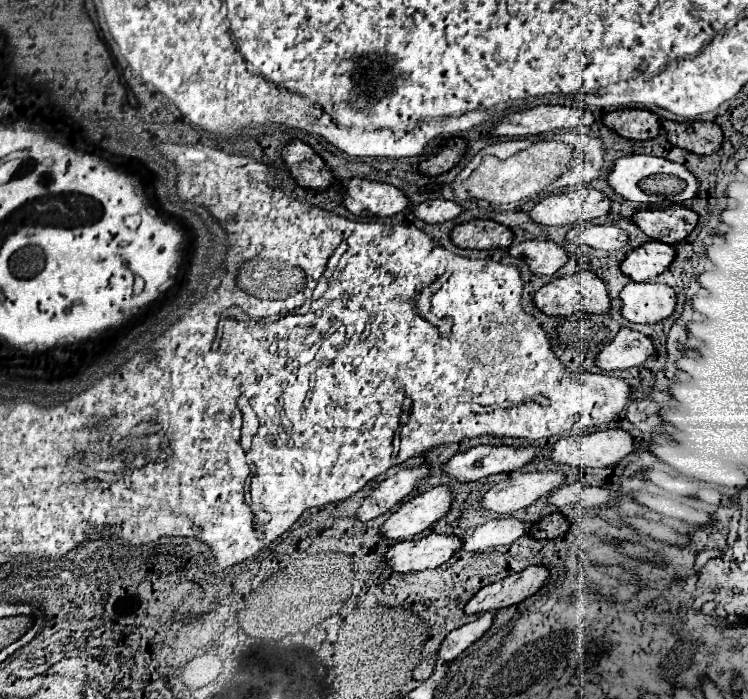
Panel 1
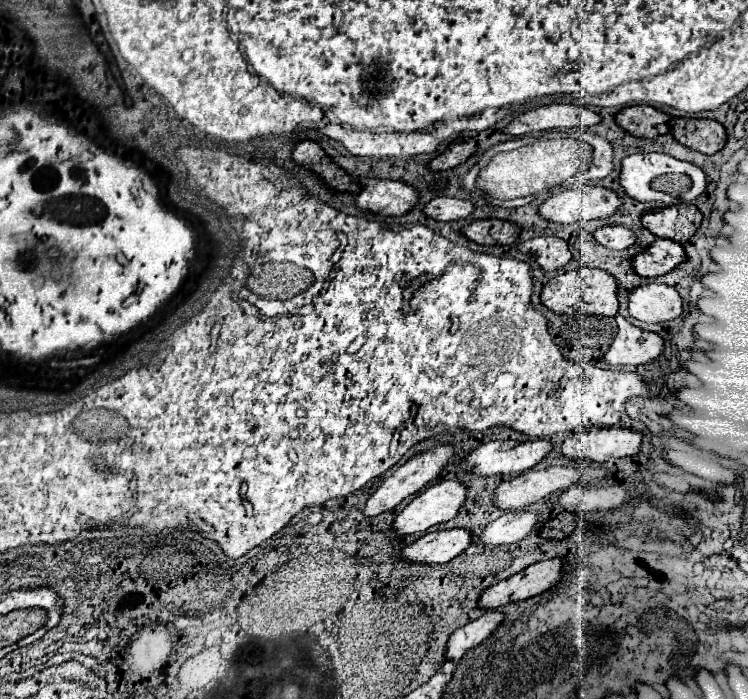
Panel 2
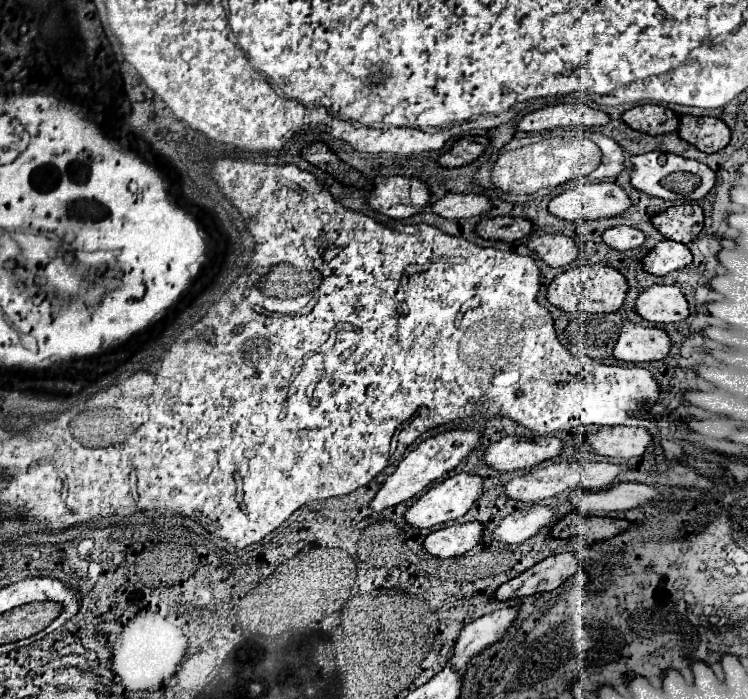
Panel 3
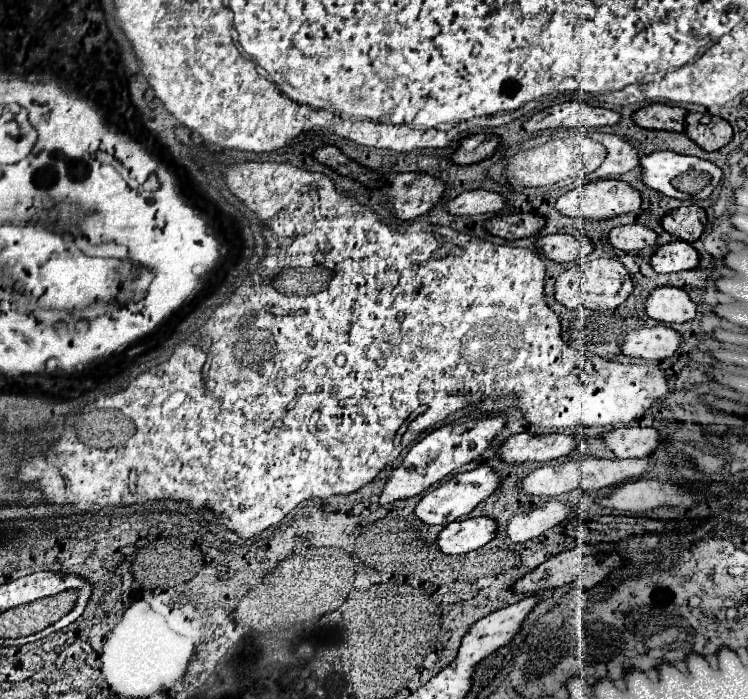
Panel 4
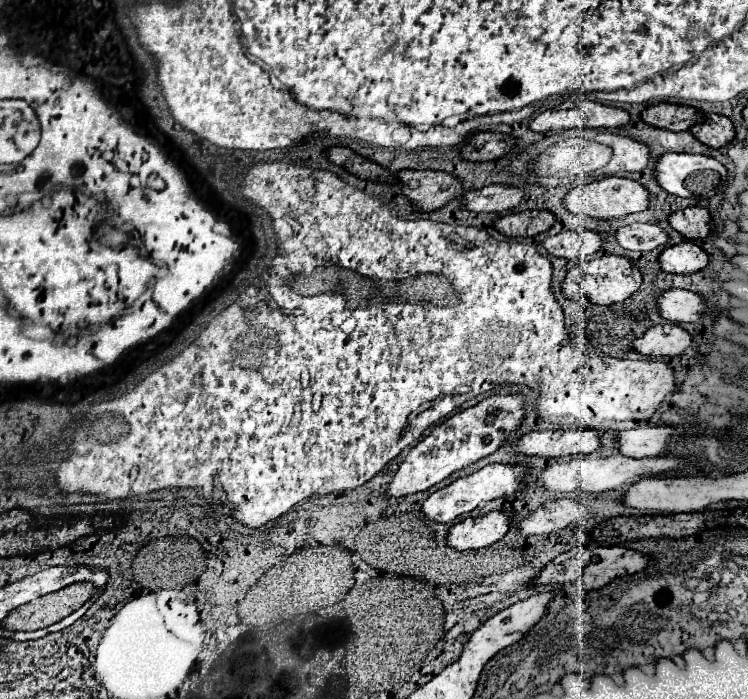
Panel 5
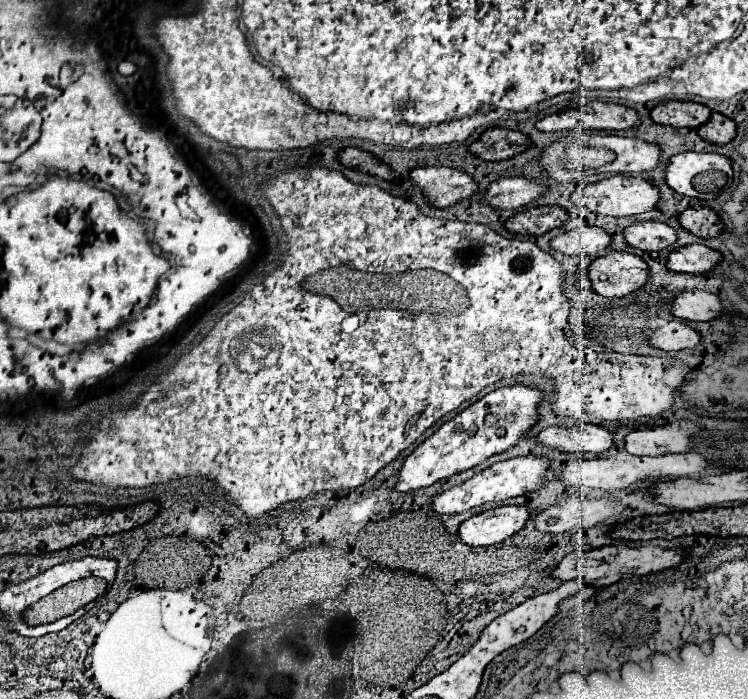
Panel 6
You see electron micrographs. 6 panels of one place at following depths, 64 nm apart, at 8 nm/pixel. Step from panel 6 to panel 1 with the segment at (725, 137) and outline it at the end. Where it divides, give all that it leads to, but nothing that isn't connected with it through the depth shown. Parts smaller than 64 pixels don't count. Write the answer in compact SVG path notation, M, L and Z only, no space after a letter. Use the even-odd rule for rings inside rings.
M664 120L668 140L694 154L714 154L720 150L724 134L714 122L670 122Z

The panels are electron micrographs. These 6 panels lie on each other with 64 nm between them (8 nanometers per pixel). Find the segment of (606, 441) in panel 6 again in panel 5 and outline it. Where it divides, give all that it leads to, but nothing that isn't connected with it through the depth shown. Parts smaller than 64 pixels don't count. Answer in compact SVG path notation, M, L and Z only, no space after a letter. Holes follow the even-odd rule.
M544 430L530 432L518 440L518 450L530 456L564 456L590 454L600 450L600 434L596 430Z

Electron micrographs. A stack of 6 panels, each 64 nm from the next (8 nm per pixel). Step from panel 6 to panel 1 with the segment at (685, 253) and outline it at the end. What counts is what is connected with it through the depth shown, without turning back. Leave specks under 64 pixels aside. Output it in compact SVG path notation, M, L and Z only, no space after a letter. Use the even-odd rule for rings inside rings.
M652 240L626 254L622 262L622 272L630 276L634 282L646 282L666 272L674 260L676 260L676 248L672 244Z

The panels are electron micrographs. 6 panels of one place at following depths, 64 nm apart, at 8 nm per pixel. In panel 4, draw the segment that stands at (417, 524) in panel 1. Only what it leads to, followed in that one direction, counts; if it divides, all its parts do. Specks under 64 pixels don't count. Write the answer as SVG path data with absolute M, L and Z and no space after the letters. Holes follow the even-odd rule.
M478 466L470 472L462 472L462 474L456 474L454 478L450 478L446 484L430 490L422 500L420 504L416 506L414 514L426 522L426 524L442 524L442 526L448 526L450 522L454 520L460 520L462 516L468 516L482 500L486 500L488 496L492 496L496 490L500 490L502 486L502 476L490 468L490 466Z

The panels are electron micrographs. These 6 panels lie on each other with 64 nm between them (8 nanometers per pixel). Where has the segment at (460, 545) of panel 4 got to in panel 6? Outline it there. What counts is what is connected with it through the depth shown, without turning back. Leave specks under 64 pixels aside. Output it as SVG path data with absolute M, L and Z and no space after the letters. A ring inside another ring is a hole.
M500 506L462 522L458 534L464 544L490 546L520 532L530 516L532 512L526 506Z

